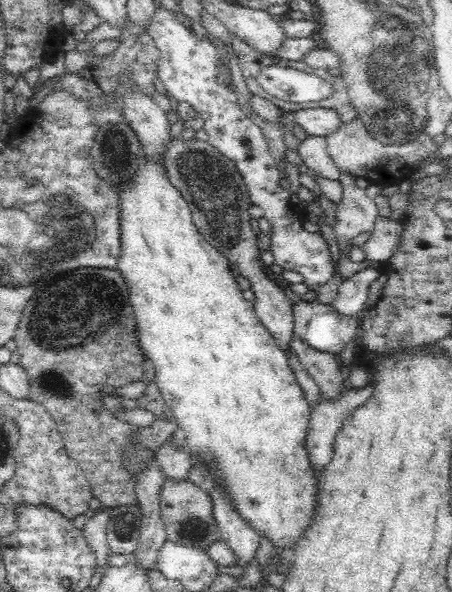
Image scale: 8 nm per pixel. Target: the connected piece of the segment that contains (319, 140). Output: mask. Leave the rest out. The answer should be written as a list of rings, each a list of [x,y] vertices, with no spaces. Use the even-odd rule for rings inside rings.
[[[310,136],[301,144],[298,144],[297,151],[302,158],[302,162],[311,172],[314,172],[320,178],[339,181],[341,171],[337,169],[327,152],[325,137]]]

